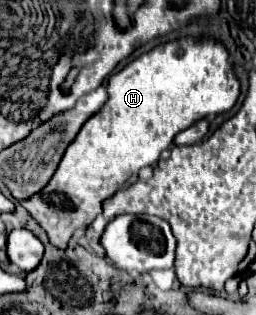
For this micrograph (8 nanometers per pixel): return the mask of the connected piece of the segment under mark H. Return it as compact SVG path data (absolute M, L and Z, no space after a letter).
M183 37L157 45L149 53L143 53L131 61L125 69L111 75L109 79L109 101L101 111L85 121L75 141L67 147L53 179L35 197L21 201L21 205L31 213L31 217L47 231L49 241L65 249L75 229L87 229L93 219L101 213L101 203L111 197L129 177L137 175L143 167L151 167L159 161L161 153L171 147L173 137L191 127L195 121L207 115L219 115L229 111L239 97L239 79L229 61L229 51L221 41L209 37Z

